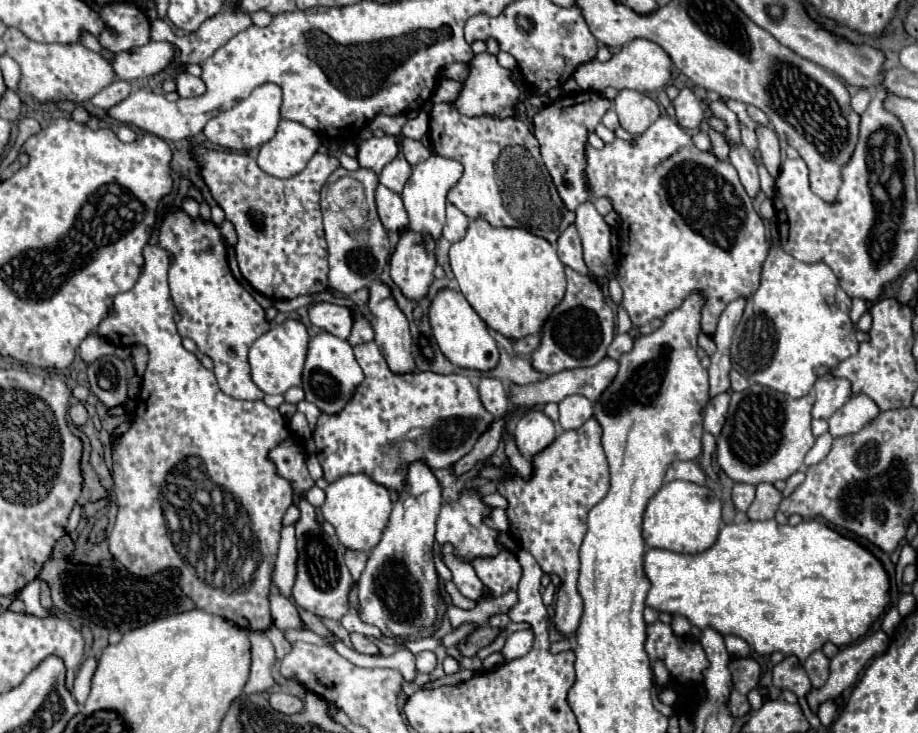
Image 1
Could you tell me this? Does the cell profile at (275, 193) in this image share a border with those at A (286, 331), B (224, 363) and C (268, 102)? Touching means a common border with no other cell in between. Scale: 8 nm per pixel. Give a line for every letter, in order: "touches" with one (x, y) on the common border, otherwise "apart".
A: apart
B: touches (235, 230)
C: touches (235, 151)

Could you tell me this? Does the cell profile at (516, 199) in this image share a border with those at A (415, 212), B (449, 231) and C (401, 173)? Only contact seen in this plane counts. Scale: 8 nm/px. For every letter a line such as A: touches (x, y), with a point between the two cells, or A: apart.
A: touches (455, 160)
B: touches (458, 209)
C: apart

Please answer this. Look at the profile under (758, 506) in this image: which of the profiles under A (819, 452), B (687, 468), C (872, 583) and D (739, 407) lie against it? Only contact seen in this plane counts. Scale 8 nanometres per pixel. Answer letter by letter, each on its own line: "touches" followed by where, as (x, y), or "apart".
A: apart
B: apart
C: touches (760, 519)
D: touches (765, 482)

